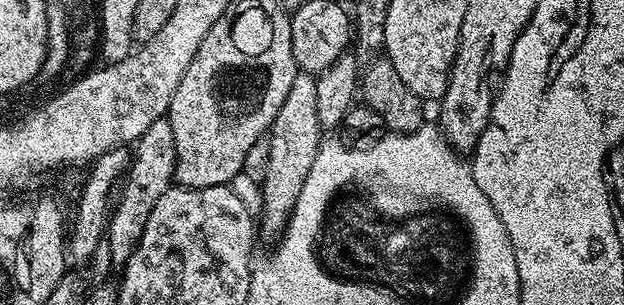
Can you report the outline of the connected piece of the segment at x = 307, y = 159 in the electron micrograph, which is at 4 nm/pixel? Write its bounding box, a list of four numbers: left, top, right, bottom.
[261,73,325,236]

